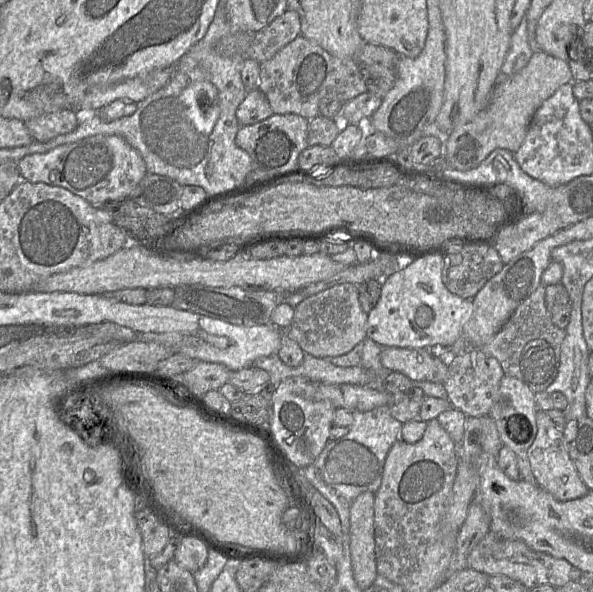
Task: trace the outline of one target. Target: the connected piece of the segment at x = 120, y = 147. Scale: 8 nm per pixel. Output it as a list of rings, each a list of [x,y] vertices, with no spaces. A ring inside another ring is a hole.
[[[101,134],[57,146],[45,153],[26,155],[19,160],[18,168],[21,174],[21,181],[42,182],[52,186],[63,187],[92,205],[102,205],[109,201],[129,198],[147,175],[143,158],[121,136]]]

